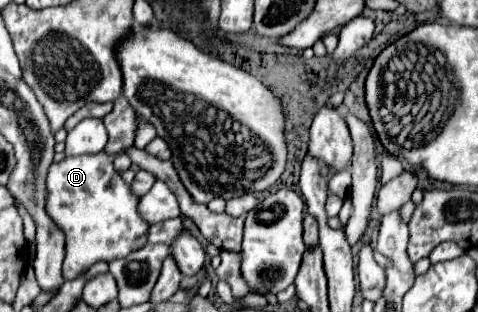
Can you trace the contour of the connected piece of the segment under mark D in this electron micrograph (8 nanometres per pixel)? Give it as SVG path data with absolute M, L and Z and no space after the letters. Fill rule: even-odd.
M102 153L96 155L78 155L78 157L64 157L60 163L52 163L46 175L46 211L50 213L50 219L64 231L66 237L66 257L62 275L64 279L72 281L78 275L82 275L86 269L90 269L98 261L114 261L120 257L130 255L132 251L138 251L148 241L148 229L150 223L144 221L138 213L138 201L140 197L132 193L132 187L126 185L120 177L120 173L112 165L114 157Z

